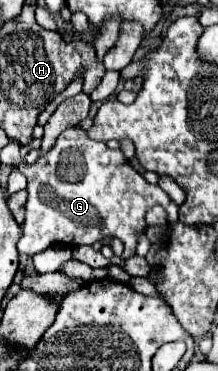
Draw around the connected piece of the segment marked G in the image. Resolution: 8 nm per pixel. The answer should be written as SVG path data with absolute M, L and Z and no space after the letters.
M74 125L62 131L54 143L54 147L44 153L36 163L20 163L18 169L28 179L28 201L26 201L26 221L22 225L22 237L18 241L18 251L24 255L36 255L46 251L52 245L92 245L104 237L118 237L126 245L126 257L136 255L138 237L146 231L146 211L152 205L162 205L168 211L168 219L172 223L178 221L178 205L170 201L170 197L158 187L150 185L124 157L122 151L110 149L104 141L92 139L82 127Z

